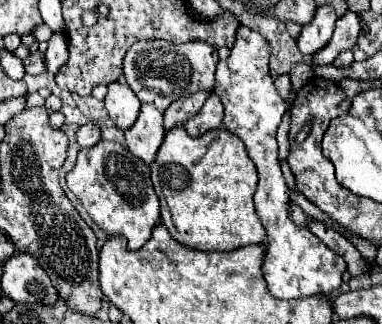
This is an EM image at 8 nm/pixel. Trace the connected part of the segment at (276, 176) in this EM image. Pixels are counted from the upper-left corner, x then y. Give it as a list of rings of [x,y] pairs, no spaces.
[[[240,26],[236,32],[236,44],[230,50],[228,60],[218,62],[214,92],[224,104],[224,126],[244,142],[246,152],[258,170],[258,188],[254,194],[254,204],[268,234],[266,246],[270,248],[262,264],[262,274],[270,294],[284,300],[314,294],[330,294],[334,288],[340,286],[346,262],[340,254],[326,248],[322,240],[316,238],[308,228],[300,228],[290,222],[290,190],[280,170],[276,144],[276,130],[288,106],[274,88],[274,82],[268,72],[268,56],[268,42],[250,28]]]

